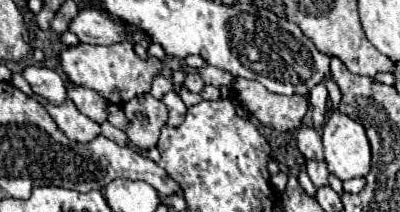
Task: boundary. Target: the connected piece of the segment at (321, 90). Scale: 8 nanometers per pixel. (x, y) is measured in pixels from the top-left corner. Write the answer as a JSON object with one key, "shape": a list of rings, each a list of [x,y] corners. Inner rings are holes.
{"shape":[[[323,83],[311,89],[309,103],[313,105],[313,127],[319,129],[325,123],[325,103],[327,103],[327,87]]]}

